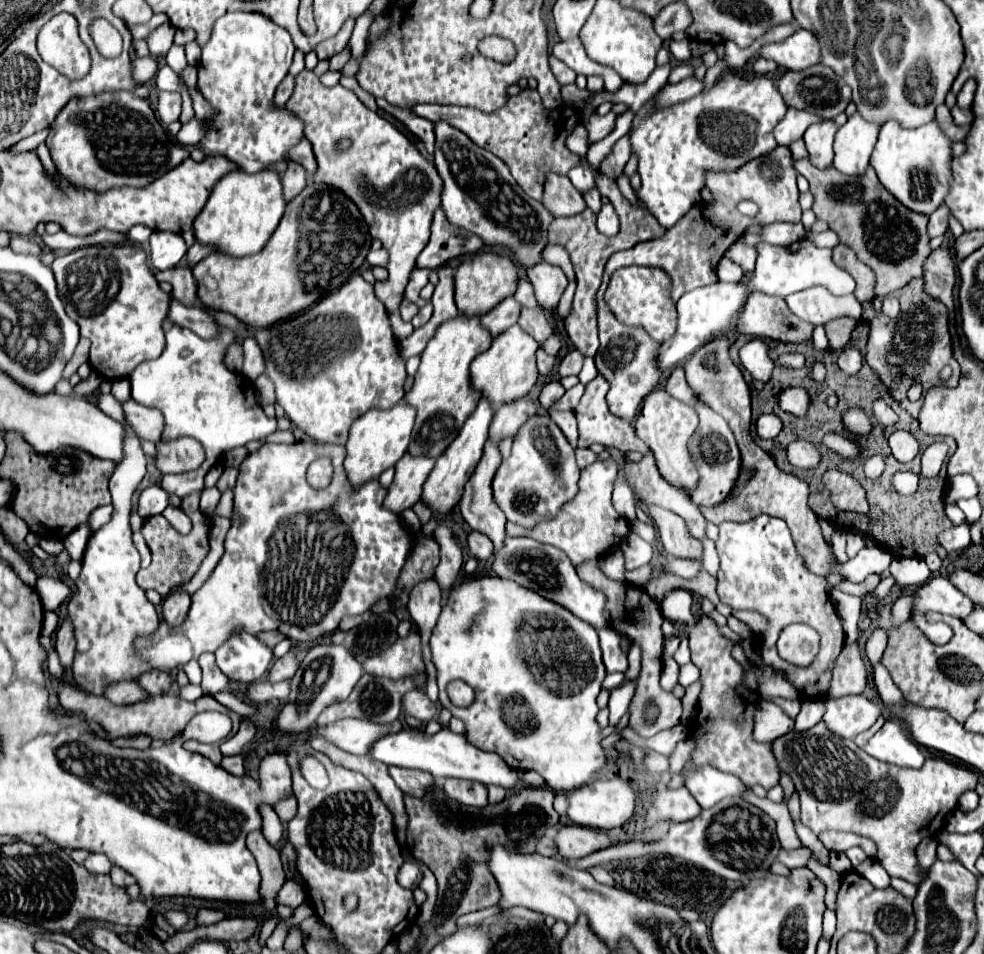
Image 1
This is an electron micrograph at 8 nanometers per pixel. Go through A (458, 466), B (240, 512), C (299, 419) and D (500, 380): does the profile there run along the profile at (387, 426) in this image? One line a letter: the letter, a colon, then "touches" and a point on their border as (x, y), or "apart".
A: apart
B: touches (347, 477)
C: touches (364, 414)
D: apart

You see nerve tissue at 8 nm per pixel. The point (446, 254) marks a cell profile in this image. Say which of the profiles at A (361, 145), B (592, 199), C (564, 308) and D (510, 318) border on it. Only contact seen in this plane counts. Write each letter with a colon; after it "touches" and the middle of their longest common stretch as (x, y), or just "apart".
A: touches (429, 235)
B: apart
C: apart
D: apart

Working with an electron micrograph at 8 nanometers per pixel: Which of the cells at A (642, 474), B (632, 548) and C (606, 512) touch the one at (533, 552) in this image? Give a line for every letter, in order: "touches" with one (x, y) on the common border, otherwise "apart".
A: apart
B: apart
C: touches (547, 544)

